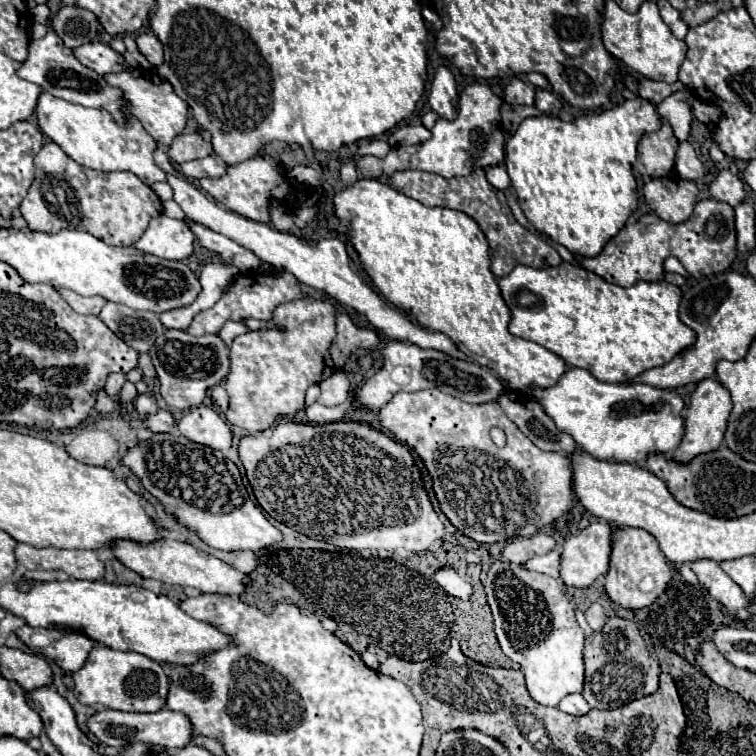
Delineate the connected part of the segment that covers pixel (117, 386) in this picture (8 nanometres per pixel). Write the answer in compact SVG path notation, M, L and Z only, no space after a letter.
M111 374L111 376L109 376L109 380L107 380L107 386L105 386L107 394L115 398L115 396L119 394L119 390L121 390L123 382L125 382L125 376L123 376L123 374Z

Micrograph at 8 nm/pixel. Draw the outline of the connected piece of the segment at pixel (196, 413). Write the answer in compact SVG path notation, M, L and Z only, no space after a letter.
M195 406L185 412L177 424L179 432L203 446L227 452L231 448L231 430L229 424L211 408Z

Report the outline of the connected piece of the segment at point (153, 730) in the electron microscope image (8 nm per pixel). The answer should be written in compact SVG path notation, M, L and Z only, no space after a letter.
M167 708L153 712L153 714L139 714L139 712L117 712L117 710L99 710L93 714L87 722L87 728L97 736L99 742L107 746L121 748L131 742L147 742L147 744L159 744L165 750L179 750L185 744L191 742L191 722L187 716L179 712L171 712Z

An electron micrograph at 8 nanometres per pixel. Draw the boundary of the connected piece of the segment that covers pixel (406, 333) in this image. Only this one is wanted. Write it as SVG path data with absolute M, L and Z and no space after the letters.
M167 174L167 184L173 188L173 200L181 206L181 210L185 212L187 218L223 234L229 236L233 242L241 244L243 248L251 250L259 260L291 272L301 284L307 284L315 290L323 290L329 296L333 296L337 302L357 310L361 316L365 316L377 330L381 330L387 338L391 340L405 340L411 344L417 344L419 348L433 348L437 352L445 352L447 356L461 356L461 360L469 360L457 346L455 342L445 336L443 332L431 332L425 330L421 326L417 326L415 322L411 322L409 318L405 318L401 312L389 308L369 286L365 286L361 282L361 278L349 268L349 258L345 252L345 242L341 238L325 238L325 240L317 240L315 246L311 246L309 242L305 242L303 238L289 234L289 232L279 232L269 224L263 222L255 222L249 220L237 212L231 212L223 206L219 206L217 202L213 202L207 194L203 194L195 184L187 182L181 174Z

